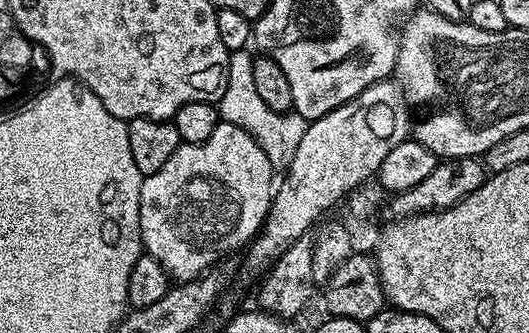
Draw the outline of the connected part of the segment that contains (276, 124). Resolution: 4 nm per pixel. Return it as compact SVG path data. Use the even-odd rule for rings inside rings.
M248 49L234 50L229 55L229 68L225 72L225 91L219 103L220 121L230 122L243 128L267 152L267 160L271 160L274 171L284 172L289 169L291 160L295 160L295 152L299 149L299 140L305 131L307 119L302 114L290 112L276 114L269 110L267 104L255 92L255 76L251 76L254 55Z

